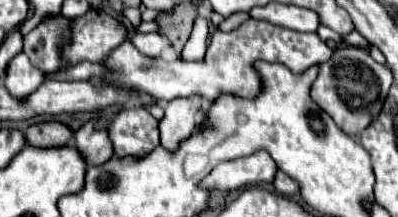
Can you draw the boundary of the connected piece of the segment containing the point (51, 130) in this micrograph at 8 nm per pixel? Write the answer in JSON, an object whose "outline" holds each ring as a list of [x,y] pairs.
{"outline":[[[56,120],[38,122],[26,130],[26,140],[34,146],[62,146],[72,136],[74,132],[66,124],[56,122]]]}

